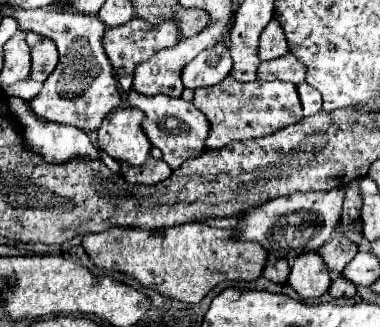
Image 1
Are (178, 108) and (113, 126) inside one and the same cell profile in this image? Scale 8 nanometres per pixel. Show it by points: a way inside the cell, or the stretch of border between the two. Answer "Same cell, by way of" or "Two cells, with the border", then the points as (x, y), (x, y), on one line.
Two cells, with the border (125, 104), (140, 110), (141, 114), (143, 114), (141, 126), (152, 147)

